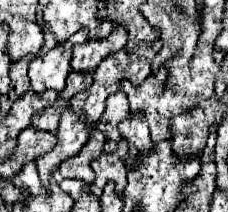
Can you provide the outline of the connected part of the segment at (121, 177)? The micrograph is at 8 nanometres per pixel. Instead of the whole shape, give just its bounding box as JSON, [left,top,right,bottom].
[91,137,127,195]

